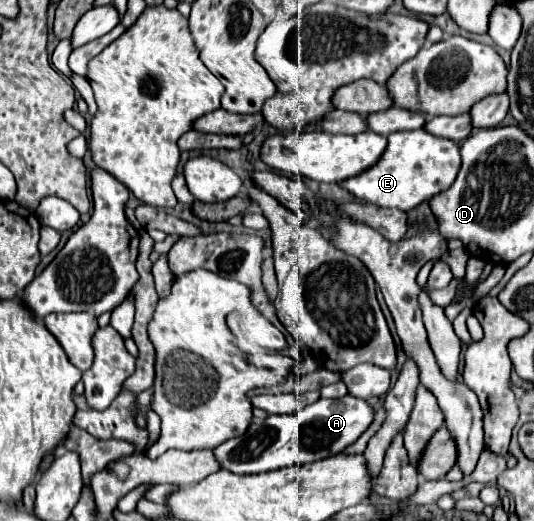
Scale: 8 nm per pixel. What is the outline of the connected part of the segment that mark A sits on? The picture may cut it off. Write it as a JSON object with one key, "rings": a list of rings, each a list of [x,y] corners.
{"rings":[[[344,396],[338,400],[320,398],[316,404],[306,406],[300,414],[278,416],[270,414],[262,422],[252,422],[246,434],[226,440],[222,446],[216,446],[214,458],[220,468],[230,470],[234,474],[262,474],[294,464],[316,462],[334,454],[340,454],[346,446],[354,444],[358,436],[370,426],[374,418],[374,410],[366,404],[366,400]]]}

